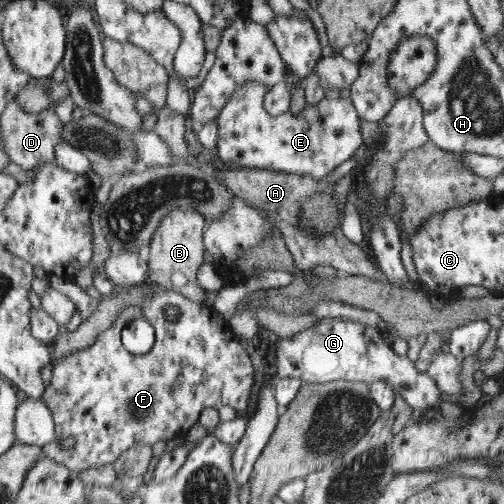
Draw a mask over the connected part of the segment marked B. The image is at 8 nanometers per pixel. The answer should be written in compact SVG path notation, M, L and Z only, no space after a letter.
M178 208L170 210L169 216L164 216L158 230L152 234L150 240L149 259L147 260L148 281L162 288L172 289L174 292L183 293L190 300L206 304L206 294L198 286L196 274L202 266L206 245L202 232L204 230L204 216L194 208Z

